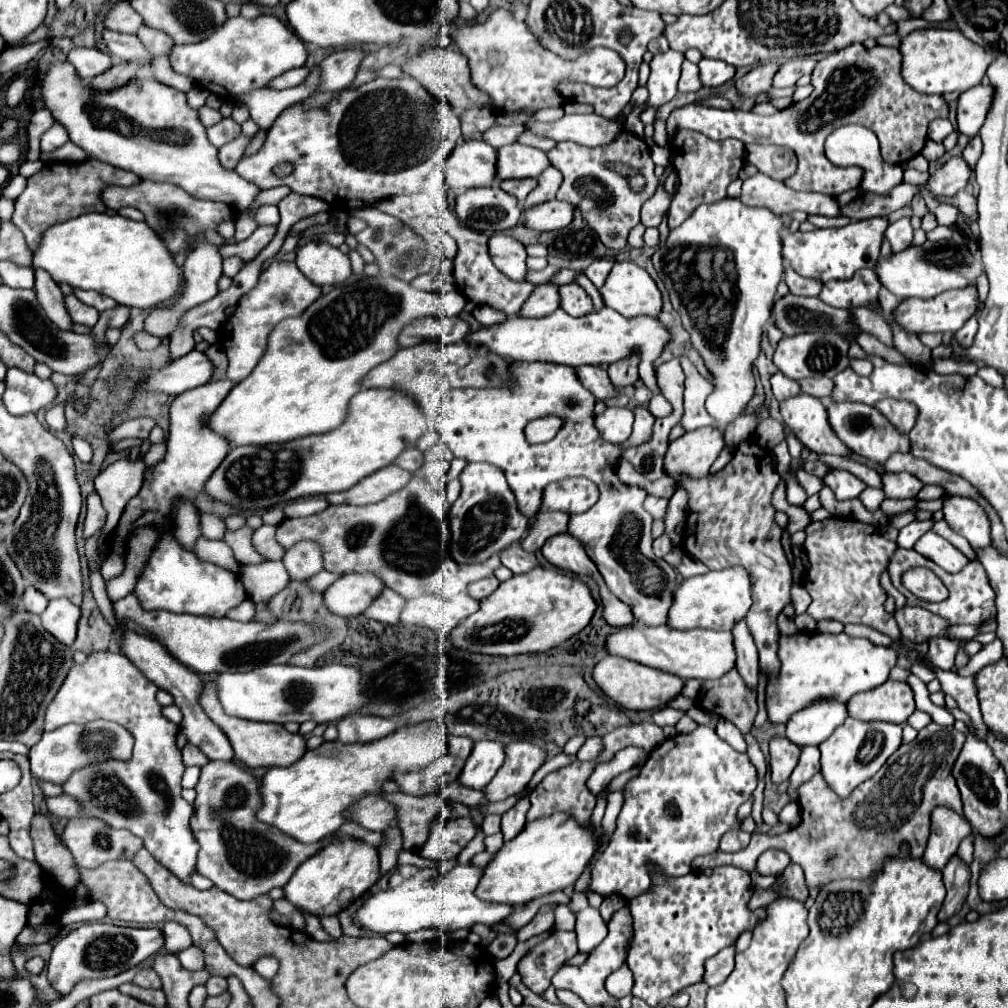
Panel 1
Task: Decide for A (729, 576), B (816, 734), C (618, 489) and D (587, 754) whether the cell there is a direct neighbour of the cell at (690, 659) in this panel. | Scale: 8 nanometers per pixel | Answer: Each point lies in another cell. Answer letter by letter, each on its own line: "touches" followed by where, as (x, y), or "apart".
A: touches (695, 628)
B: apart
C: touches (649, 625)
D: apart

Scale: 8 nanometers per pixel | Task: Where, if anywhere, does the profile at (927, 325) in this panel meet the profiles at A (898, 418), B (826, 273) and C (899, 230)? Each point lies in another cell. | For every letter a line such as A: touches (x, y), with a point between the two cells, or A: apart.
A: apart
B: apart
C: apart

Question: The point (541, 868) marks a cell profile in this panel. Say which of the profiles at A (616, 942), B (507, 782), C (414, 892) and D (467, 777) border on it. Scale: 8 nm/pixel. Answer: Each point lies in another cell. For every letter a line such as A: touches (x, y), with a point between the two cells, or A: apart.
A: apart
B: apart
C: touches (485, 900)
D: apart

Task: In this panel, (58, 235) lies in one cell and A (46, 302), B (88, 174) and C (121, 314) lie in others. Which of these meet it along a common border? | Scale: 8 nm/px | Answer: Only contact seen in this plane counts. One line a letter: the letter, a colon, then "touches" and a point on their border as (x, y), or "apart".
A: touches (48, 272)
B: touches (66, 221)
C: touches (124, 305)

